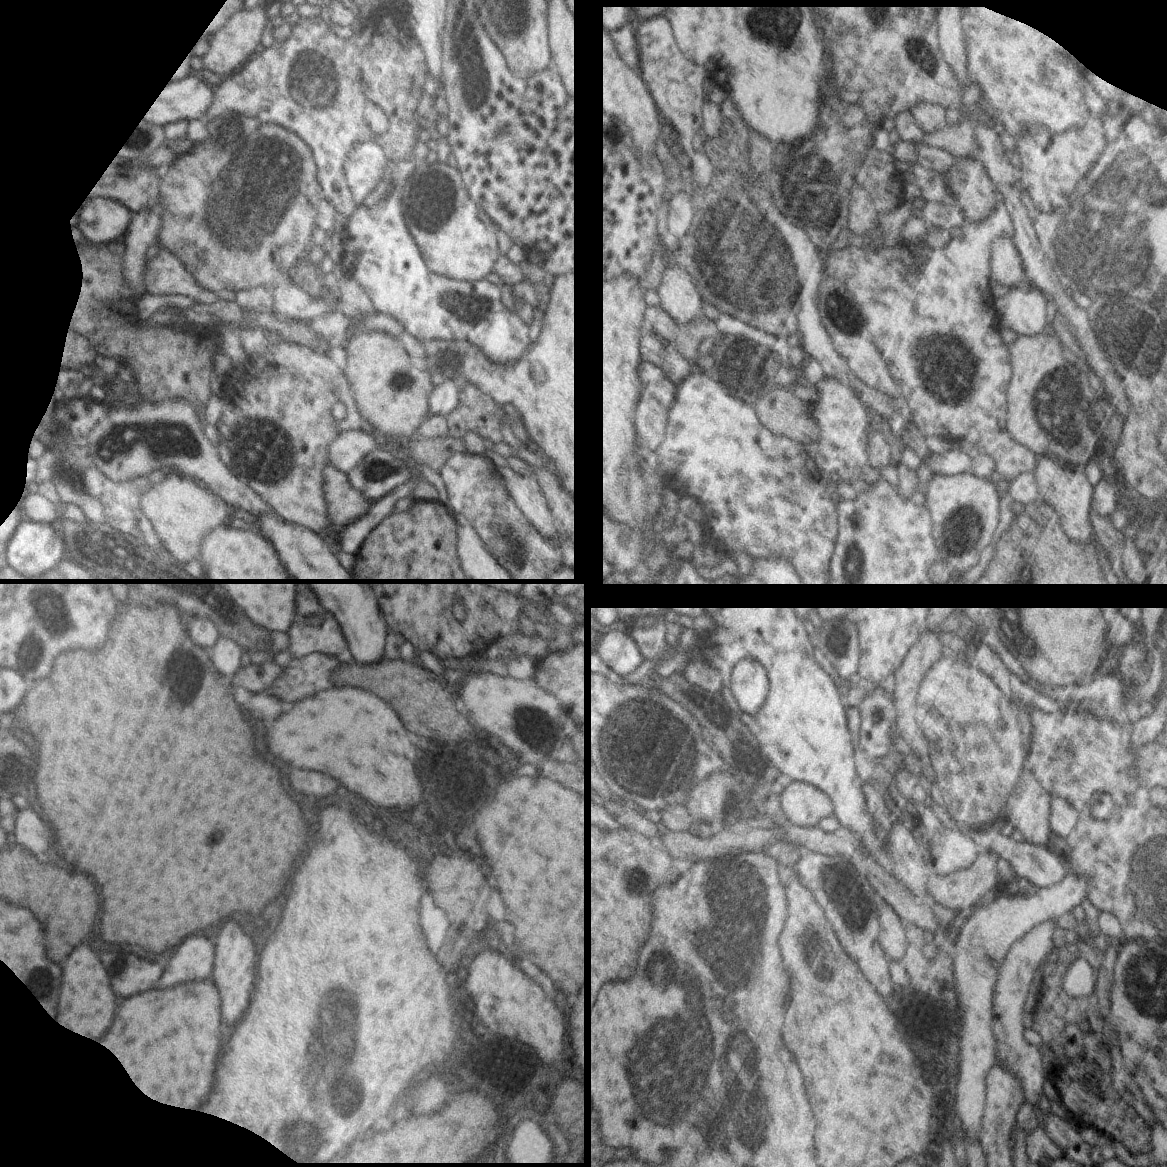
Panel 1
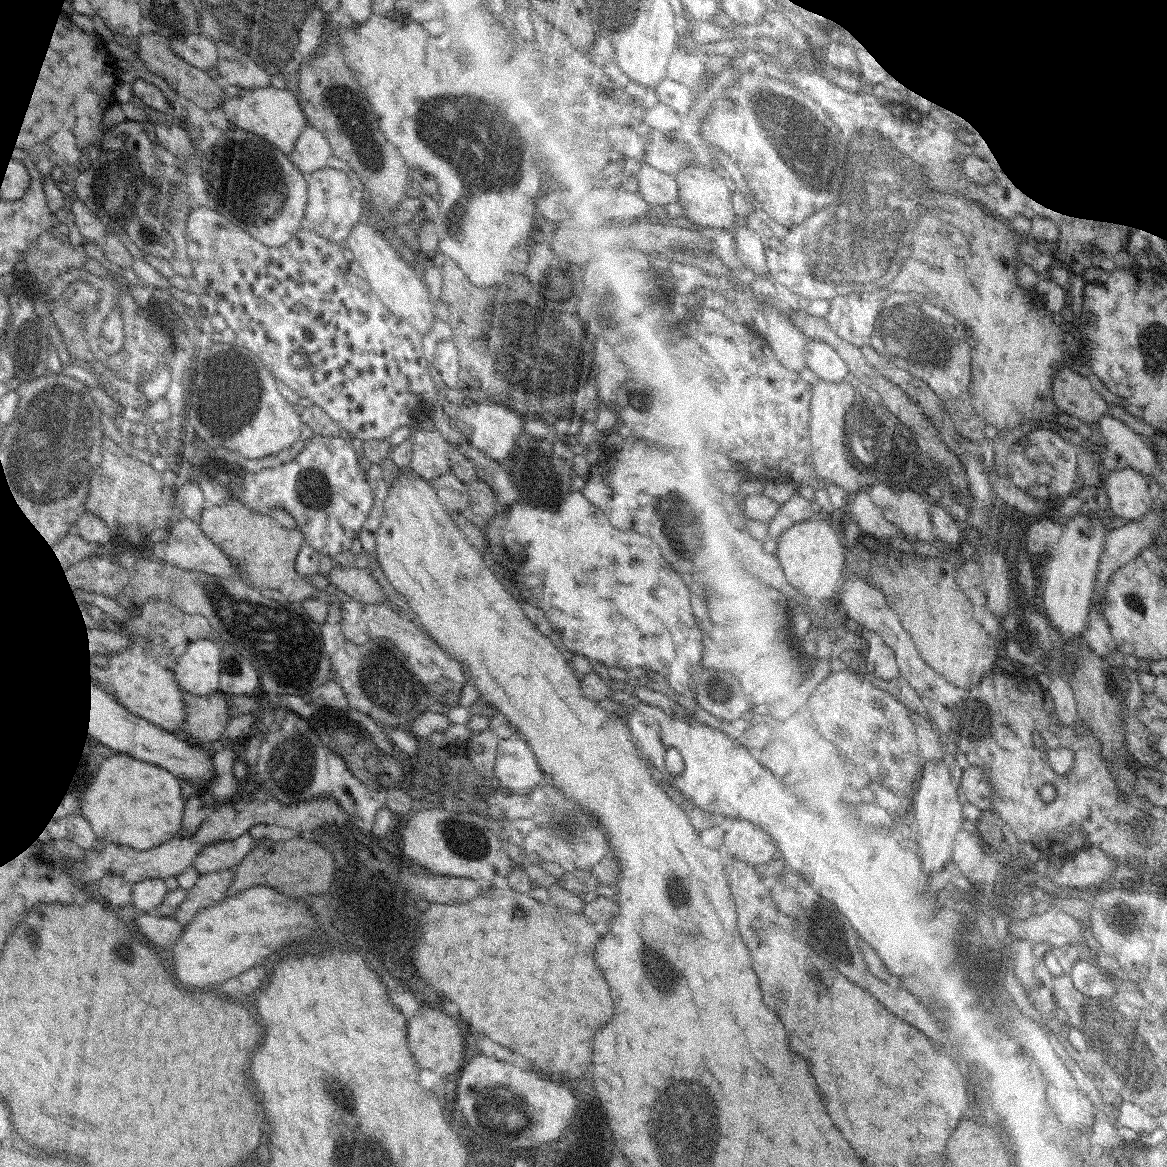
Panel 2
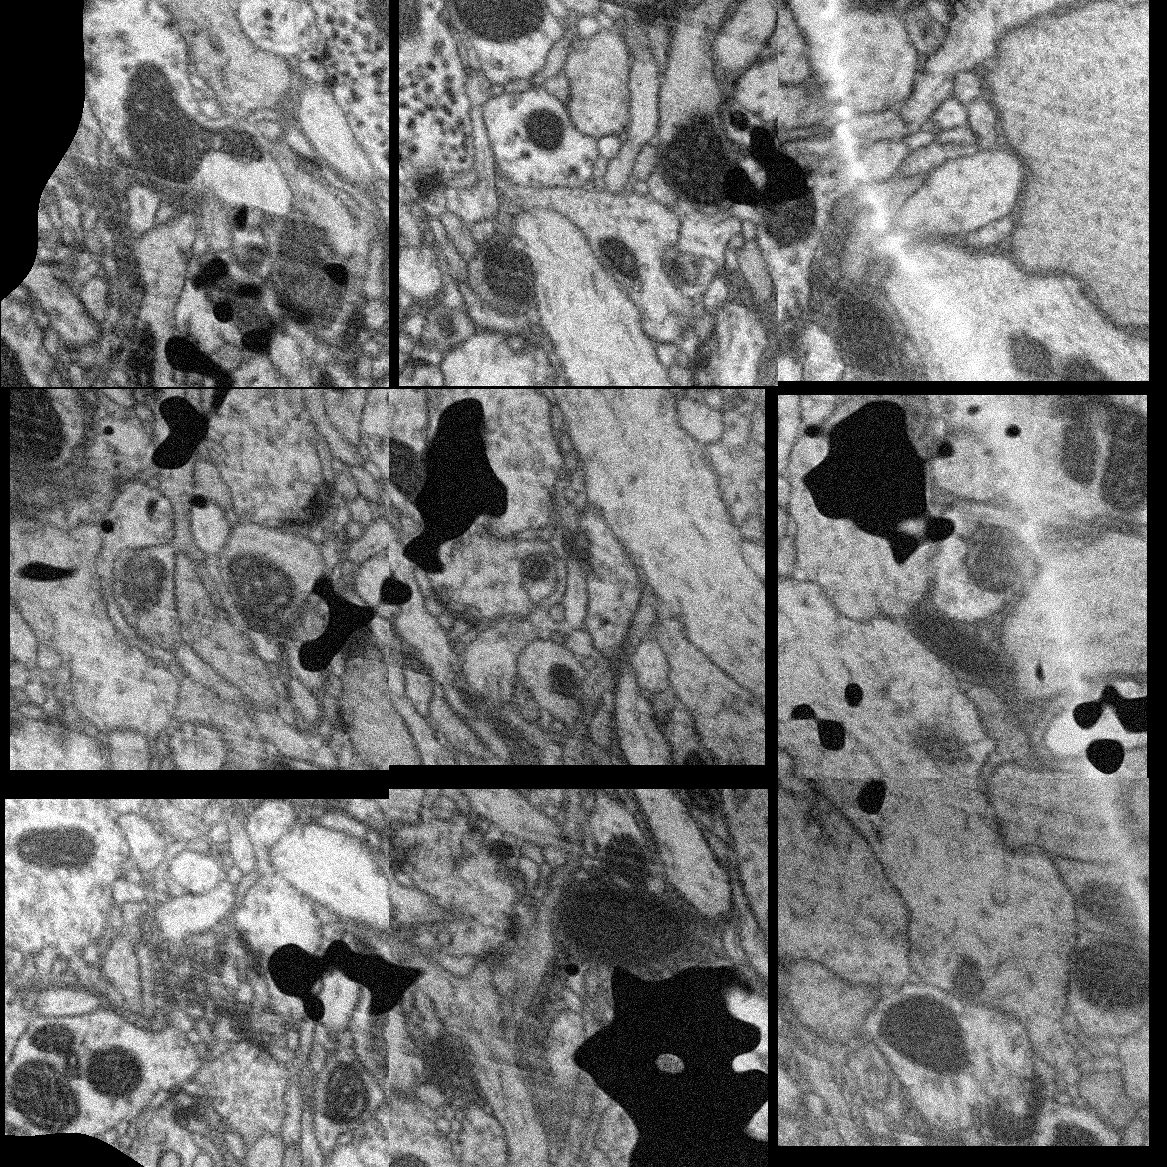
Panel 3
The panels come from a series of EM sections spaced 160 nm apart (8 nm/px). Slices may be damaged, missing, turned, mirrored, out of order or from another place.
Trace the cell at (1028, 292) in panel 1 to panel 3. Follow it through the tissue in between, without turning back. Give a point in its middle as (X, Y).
(209, 526)

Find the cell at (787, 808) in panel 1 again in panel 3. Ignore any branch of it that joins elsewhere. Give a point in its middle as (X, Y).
(648, 662)

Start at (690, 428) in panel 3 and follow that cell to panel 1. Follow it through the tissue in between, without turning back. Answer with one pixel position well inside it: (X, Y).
(620, 653)

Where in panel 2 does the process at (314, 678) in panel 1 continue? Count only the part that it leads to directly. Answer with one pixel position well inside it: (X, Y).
(210, 889)

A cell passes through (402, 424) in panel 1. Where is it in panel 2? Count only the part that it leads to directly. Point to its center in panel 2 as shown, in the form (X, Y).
(267, 553)

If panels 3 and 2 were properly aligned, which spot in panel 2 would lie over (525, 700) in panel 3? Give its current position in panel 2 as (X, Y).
(849, 758)

